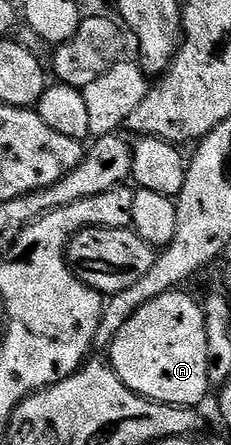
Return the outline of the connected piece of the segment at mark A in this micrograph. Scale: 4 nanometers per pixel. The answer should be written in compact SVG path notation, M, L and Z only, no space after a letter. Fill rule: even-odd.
M173 290L146 302L118 331L106 352L110 366L125 386L134 394L159 404L173 404L179 408L196 408L210 393L206 366L206 322L199 299L187 296L184 290Z

